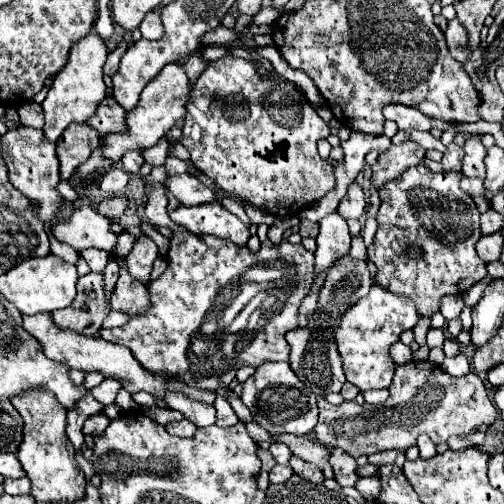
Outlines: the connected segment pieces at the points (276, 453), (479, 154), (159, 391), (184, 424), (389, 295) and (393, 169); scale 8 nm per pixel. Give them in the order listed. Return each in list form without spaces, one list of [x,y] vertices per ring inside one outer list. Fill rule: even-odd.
[[[274,442],[274,444],[270,446],[270,454],[272,454],[272,458],[276,460],[276,464],[288,464],[288,458],[292,456],[292,452],[288,450],[288,446],[284,446],[284,444],[280,444],[280,442]]]
[[[472,136],[464,144],[464,158],[462,158],[462,174],[468,178],[484,178],[486,166],[486,148],[482,146],[478,136]]]
[[[42,312],[42,314],[34,314],[34,316],[22,316],[24,320],[24,330],[28,330],[30,336],[34,336],[40,346],[42,346],[42,352],[48,354],[50,360],[56,360],[56,362],[62,362],[66,364],[68,368],[76,368],[76,370],[82,370],[82,372],[100,372],[104,374],[106,378],[114,378],[122,384],[124,390],[128,390],[130,394],[132,392],[138,392],[138,390],[146,390],[150,392],[152,396],[156,398],[162,398],[164,396],[164,390],[180,390],[184,394],[188,394],[190,398],[196,398],[200,402],[208,402],[212,404],[216,394],[208,392],[208,390],[188,390],[186,386],[180,386],[180,382],[160,382],[160,378],[156,378],[154,374],[148,374],[148,370],[144,370],[136,358],[132,358],[132,352],[120,344],[112,344],[112,342],[106,342],[104,338],[100,336],[84,336],[84,334],[78,334],[74,330],[64,330],[64,328],[58,328],[54,322],[52,322],[52,316]]]
[[[184,418],[184,420],[180,420],[180,422],[170,422],[170,424],[168,424],[168,432],[170,432],[170,434],[176,434],[176,436],[192,438],[194,432],[196,432],[196,426]]]
[[[374,284],[366,298],[360,298],[358,304],[350,306],[334,324],[330,324],[348,382],[356,384],[360,390],[388,388],[394,376],[394,362],[388,350],[400,340],[400,334],[414,328],[418,320],[420,312],[408,296],[394,294],[380,284]]]
[[[404,142],[400,146],[392,146],[388,152],[382,152],[378,162],[372,166],[372,184],[380,190],[386,182],[400,178],[404,170],[410,166],[418,166],[424,160],[426,150],[416,142]]]

